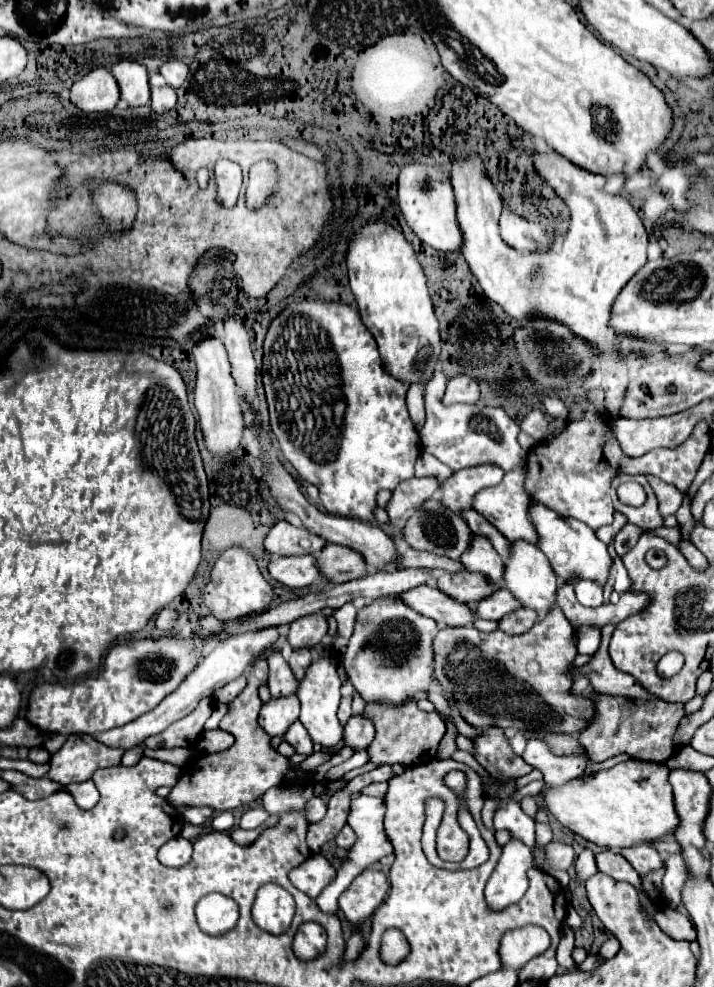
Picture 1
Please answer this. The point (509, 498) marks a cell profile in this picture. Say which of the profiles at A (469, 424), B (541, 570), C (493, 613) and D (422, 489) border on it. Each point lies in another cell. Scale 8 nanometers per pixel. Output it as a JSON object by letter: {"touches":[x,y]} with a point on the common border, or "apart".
{"A":{"touches":[514,468]},"B":{"touches":[524,540]},"C":"apart","D":"apart"}

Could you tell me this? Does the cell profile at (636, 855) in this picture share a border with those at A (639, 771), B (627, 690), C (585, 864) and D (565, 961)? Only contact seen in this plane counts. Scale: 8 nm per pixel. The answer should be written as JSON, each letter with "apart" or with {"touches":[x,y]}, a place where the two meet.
{"A":{"touches":[631,845]},"B":"apart","C":"apart","D":"apart"}

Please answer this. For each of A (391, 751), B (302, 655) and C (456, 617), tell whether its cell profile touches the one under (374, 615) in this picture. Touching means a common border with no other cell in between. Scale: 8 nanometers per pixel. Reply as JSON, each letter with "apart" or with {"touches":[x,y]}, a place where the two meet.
{"A":{"touches":[390,706]},"B":"apart","C":{"touches":[417,611]}}

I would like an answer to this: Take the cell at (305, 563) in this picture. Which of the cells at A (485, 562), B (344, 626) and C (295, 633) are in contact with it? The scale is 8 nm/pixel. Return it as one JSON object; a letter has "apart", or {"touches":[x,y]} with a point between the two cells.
{"A":"apart","B":"apart","C":"apart"}

